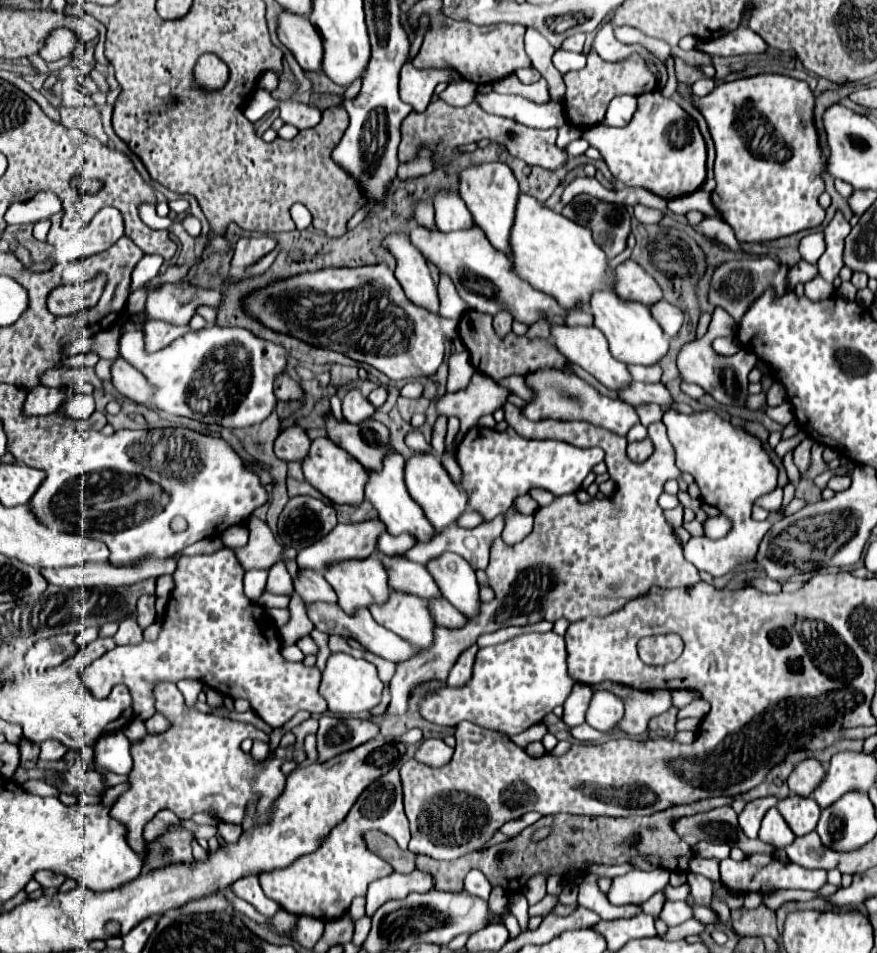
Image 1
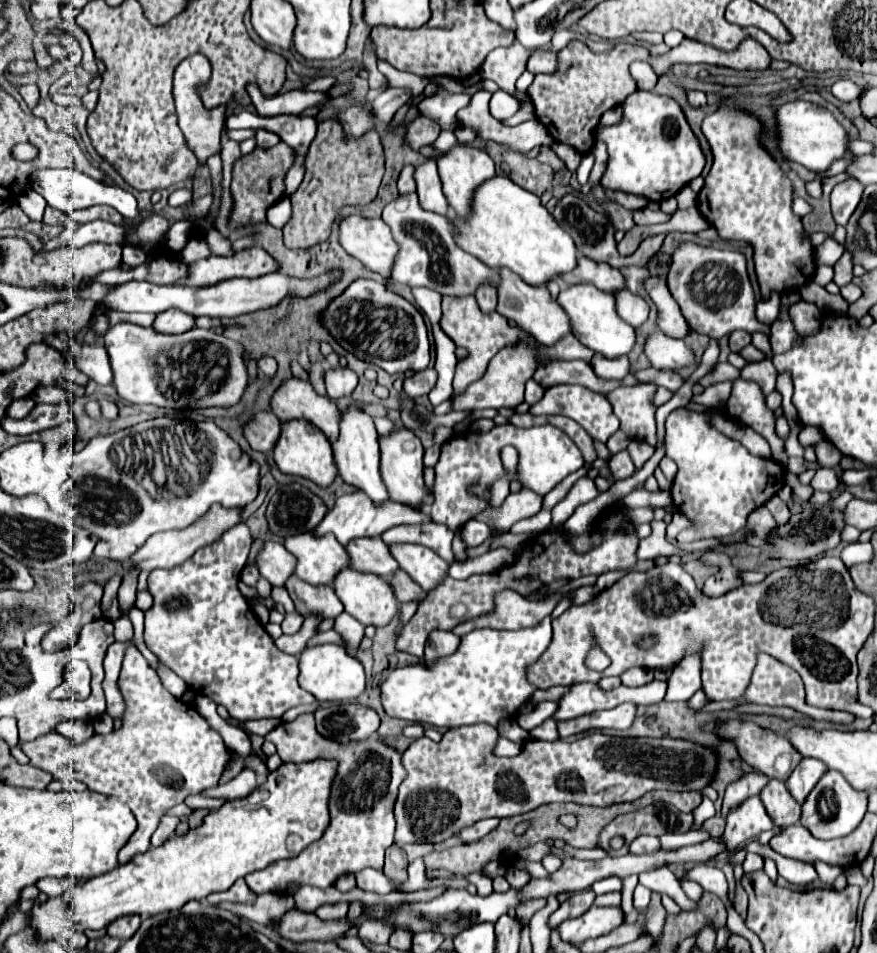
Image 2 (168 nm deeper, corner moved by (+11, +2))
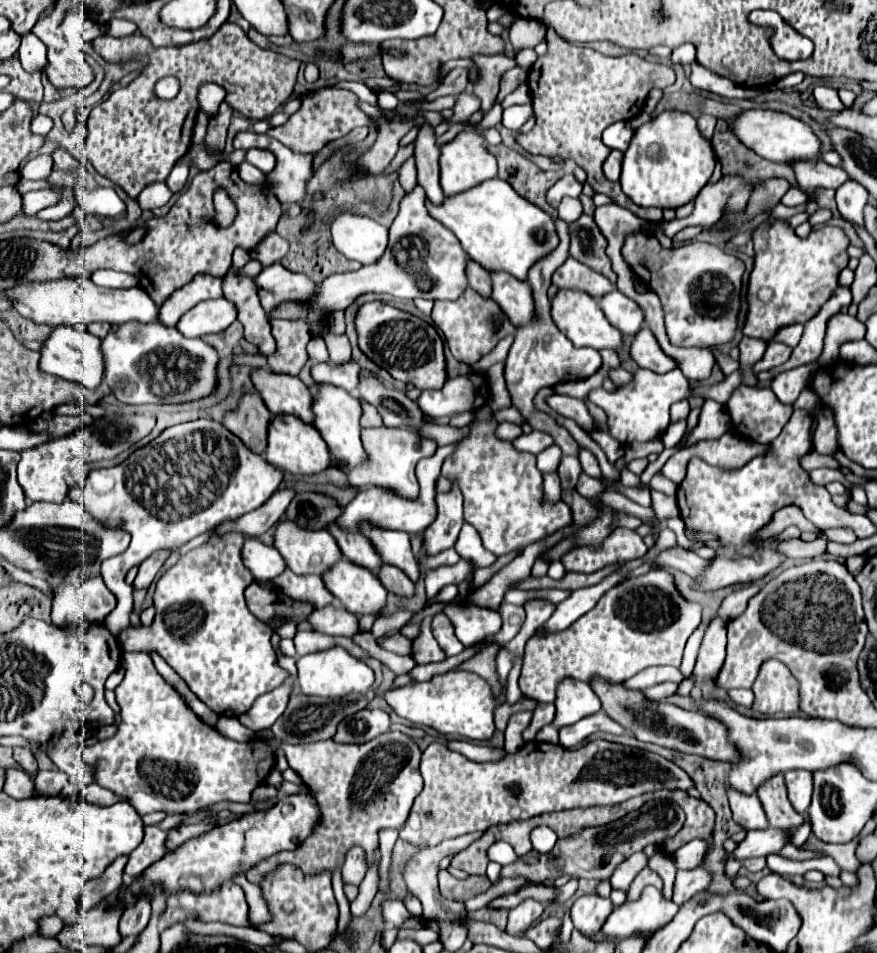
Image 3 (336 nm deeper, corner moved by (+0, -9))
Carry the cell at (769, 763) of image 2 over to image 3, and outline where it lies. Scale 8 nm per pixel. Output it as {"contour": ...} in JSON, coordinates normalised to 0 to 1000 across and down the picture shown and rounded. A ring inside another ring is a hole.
{"contour":[[[686,710],[673,712],[673,721],[682,729],[686,738],[686,746],[696,750],[696,754],[707,759],[714,765],[714,769],[723,771],[727,778],[755,782],[762,786],[771,786],[778,790],[789,790],[807,796],[832,799],[832,801],[842,796],[842,788],[837,788],[837,784],[828,775],[828,765],[819,757],[800,748],[775,744],[762,736],[741,736],[734,731],[730,723],[714,723],[712,717],[696,717]]]}

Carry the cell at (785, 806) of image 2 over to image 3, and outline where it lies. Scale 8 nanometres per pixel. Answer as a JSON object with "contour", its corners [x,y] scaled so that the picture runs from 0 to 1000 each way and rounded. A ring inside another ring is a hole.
{"contour":[[[885,811],[883,815],[878,815],[862,830],[864,830],[862,834],[871,847],[878,868],[899,872],[899,870],[908,870],[914,866],[914,861],[917,861],[914,855],[910,855],[905,851],[905,847],[901,847],[892,811]]]}

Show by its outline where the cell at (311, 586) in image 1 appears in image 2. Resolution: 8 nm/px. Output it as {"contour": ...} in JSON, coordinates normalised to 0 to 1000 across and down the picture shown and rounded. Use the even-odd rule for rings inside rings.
{"contour":[[[302,567],[300,577],[293,583],[293,594],[311,615],[325,615],[330,604],[336,600],[336,583],[318,569]]]}

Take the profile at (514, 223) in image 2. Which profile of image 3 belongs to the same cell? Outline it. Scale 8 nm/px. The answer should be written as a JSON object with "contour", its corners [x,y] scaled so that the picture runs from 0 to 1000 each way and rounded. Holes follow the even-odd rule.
{"contour":[[[563,186],[534,200],[509,207],[502,215],[486,209],[490,226],[511,238],[525,253],[534,270],[556,284],[577,284],[591,293],[600,293],[602,282],[613,270],[636,257],[634,238],[625,224],[600,213],[577,190]]]}

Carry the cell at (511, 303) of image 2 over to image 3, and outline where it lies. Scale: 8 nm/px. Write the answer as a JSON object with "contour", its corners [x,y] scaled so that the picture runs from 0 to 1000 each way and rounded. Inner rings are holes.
{"contour":[[[559,284],[561,314],[572,322],[586,341],[597,341],[609,333],[609,314],[600,295],[586,293],[577,284]]]}

